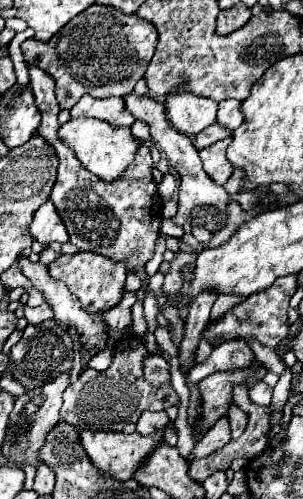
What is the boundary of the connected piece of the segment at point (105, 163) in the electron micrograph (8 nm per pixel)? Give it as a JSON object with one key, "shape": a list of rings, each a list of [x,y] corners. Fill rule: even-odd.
{"shape":[[[71,119],[65,125],[61,125],[59,137],[63,143],[67,143],[75,151],[77,159],[83,163],[85,169],[89,169],[101,181],[109,181],[109,183],[123,177],[125,169],[131,165],[137,149],[141,147],[139,139],[131,135],[129,127],[127,129],[111,127],[99,119]]]}

